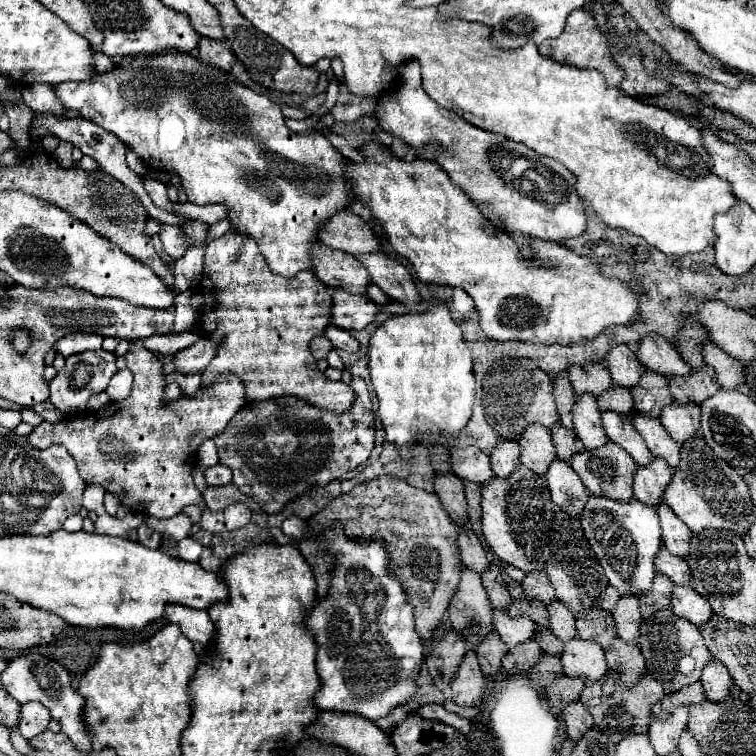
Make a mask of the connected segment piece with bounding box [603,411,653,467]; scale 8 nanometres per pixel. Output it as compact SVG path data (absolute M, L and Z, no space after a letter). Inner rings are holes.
M605 411L603 413L603 427L605 427L609 439L613 443L617 443L619 447L623 447L639 467L647 467L653 461L649 449L645 447L645 441L635 431L635 427L629 419L625 419L623 415L617 415L613 411Z

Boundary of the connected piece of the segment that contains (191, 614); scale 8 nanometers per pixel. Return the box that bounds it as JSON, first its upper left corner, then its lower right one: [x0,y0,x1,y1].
[165,605,215,655]

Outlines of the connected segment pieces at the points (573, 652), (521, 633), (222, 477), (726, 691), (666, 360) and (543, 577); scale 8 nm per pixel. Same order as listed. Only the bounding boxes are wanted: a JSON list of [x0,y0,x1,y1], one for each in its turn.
[[561,637,609,681],[493,611,537,647],[205,465,231,487],[701,661,733,703],[637,335,691,377],[523,571,555,605]]

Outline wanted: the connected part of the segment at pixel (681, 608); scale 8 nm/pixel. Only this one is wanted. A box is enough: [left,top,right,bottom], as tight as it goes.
[671,587,713,627]

